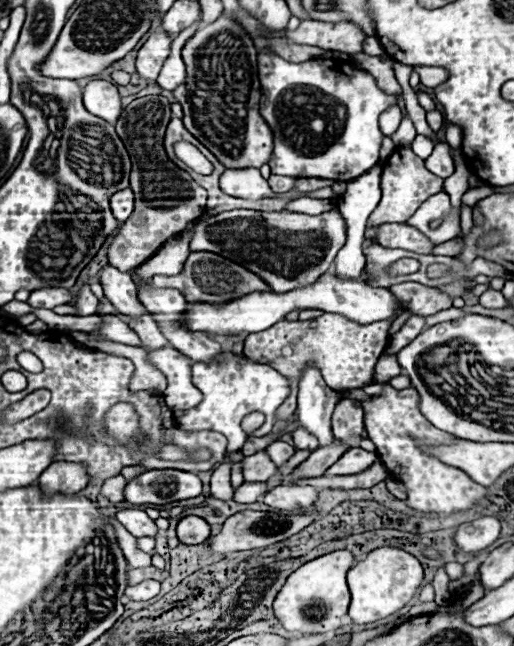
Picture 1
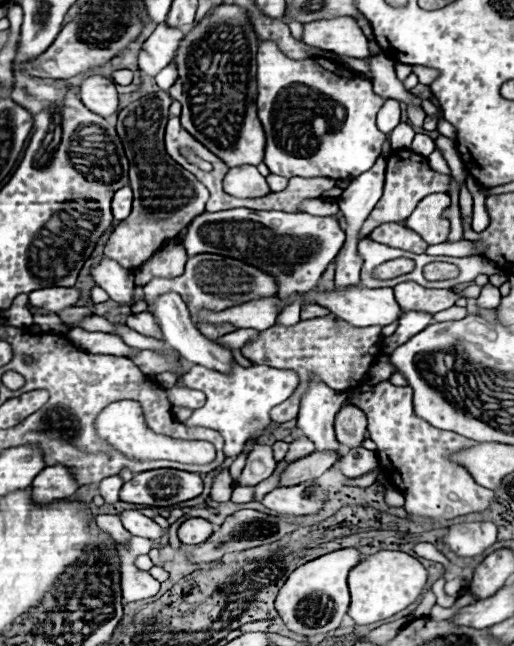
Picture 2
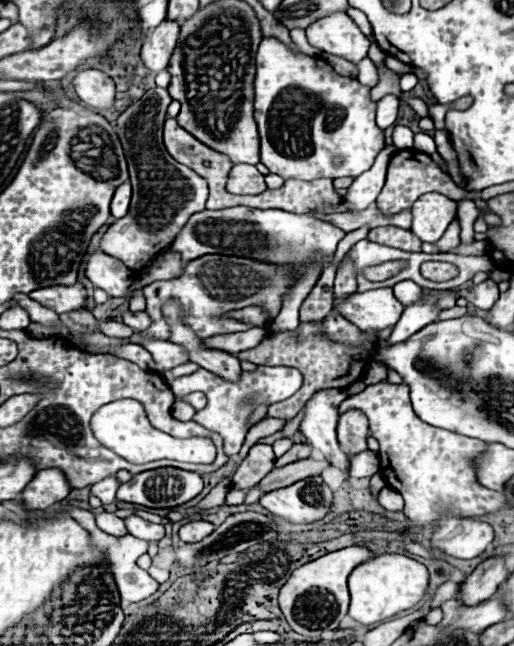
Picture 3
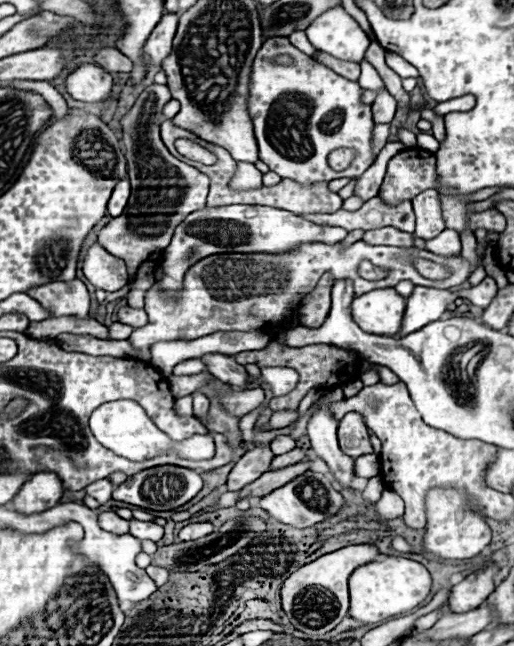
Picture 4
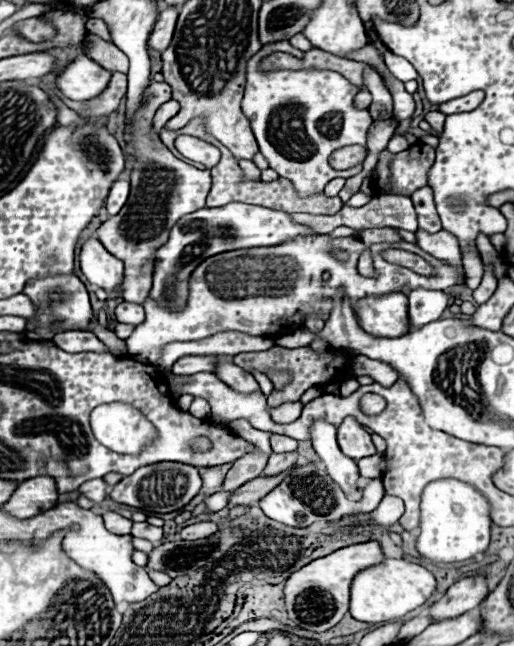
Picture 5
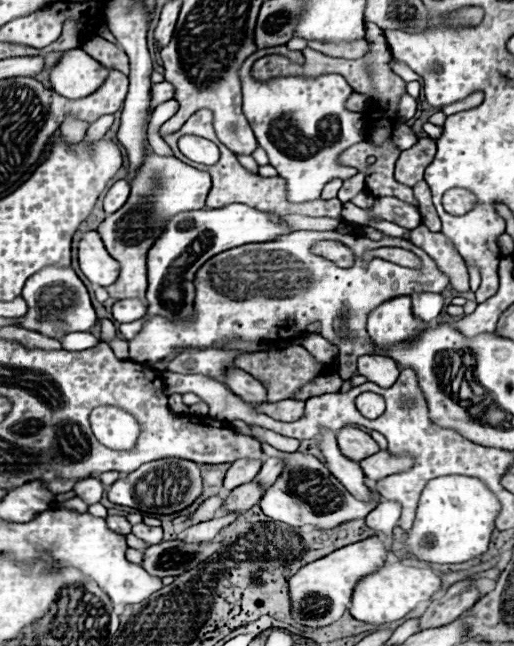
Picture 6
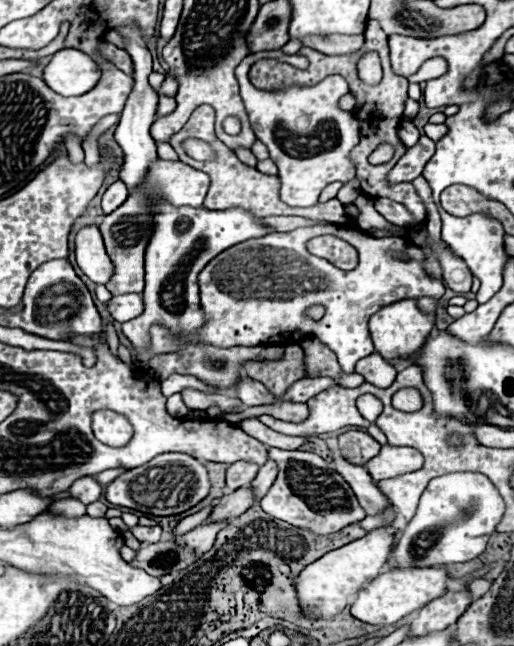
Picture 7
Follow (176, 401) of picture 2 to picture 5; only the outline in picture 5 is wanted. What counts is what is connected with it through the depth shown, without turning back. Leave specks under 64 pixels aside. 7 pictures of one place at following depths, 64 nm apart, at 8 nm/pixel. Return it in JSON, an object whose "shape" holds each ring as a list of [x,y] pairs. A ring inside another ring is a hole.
{"shape":[[[194,398],[194,404],[190,406],[190,414],[196,418],[206,418],[210,416],[210,404],[202,398]]]}

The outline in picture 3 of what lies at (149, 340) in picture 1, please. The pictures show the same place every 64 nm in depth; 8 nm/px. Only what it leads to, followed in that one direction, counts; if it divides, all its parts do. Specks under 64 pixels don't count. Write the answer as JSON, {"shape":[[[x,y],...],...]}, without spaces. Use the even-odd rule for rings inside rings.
{"shape":[[[124,312],[122,318],[124,324],[136,332],[144,332],[146,328],[150,328],[150,316],[146,312]]]}

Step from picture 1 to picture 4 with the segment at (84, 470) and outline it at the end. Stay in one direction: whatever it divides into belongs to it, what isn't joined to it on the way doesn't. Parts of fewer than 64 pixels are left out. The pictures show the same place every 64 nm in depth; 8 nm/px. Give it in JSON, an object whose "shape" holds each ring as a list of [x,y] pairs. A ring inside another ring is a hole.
{"shape":[[[36,472],[14,496],[12,506],[20,514],[36,514],[56,506],[62,494],[64,494],[64,488],[58,474]]]}

